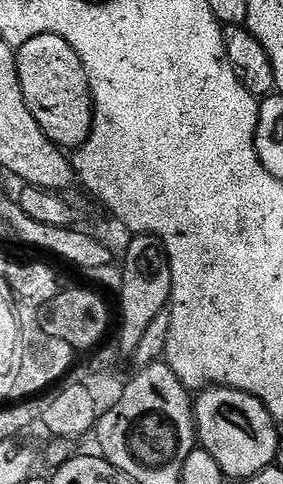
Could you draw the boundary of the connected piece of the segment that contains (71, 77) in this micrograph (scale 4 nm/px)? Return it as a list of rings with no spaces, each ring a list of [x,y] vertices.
[[[55,35],[32,37],[24,46],[17,48],[18,80],[24,93],[24,101],[36,117],[40,129],[59,148],[77,149],[90,136],[94,100],[90,97],[88,77],[82,68],[80,57],[64,41]]]

